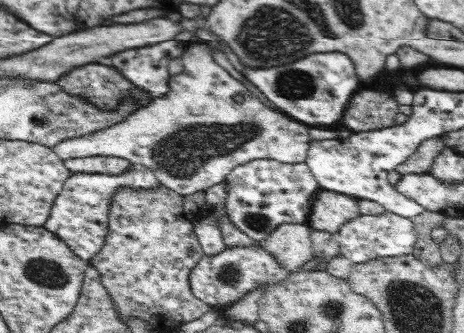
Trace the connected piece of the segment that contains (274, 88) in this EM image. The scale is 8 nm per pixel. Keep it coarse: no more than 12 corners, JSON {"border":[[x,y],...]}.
{"border":[[349,56],[243,64],[277,110],[307,126],[337,123],[359,89]]}

